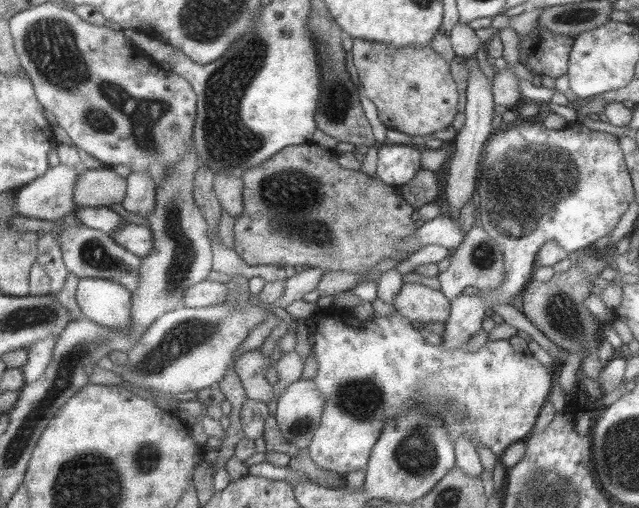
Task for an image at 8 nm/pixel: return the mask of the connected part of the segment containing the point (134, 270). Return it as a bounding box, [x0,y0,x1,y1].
[58,224,141,294]

